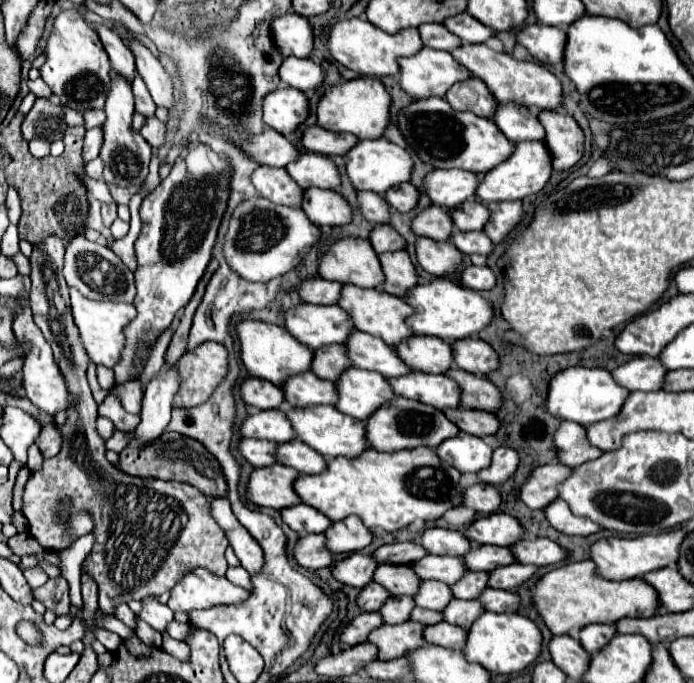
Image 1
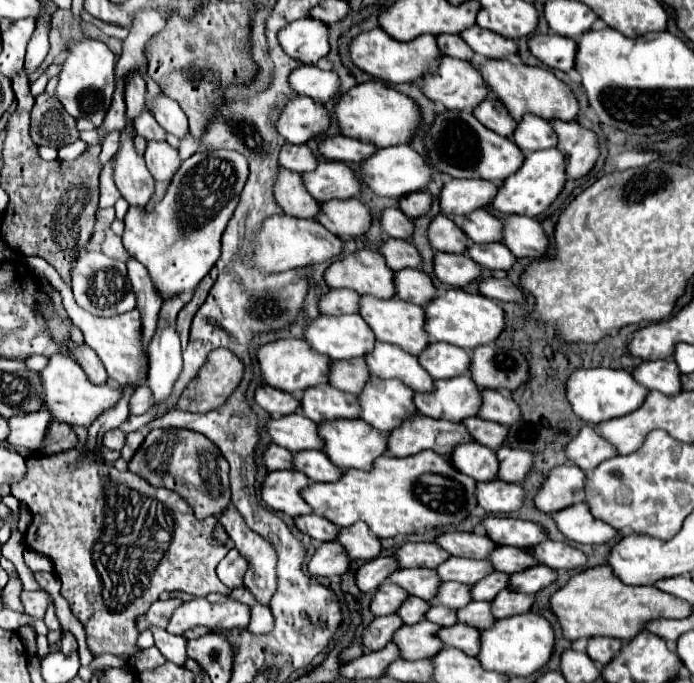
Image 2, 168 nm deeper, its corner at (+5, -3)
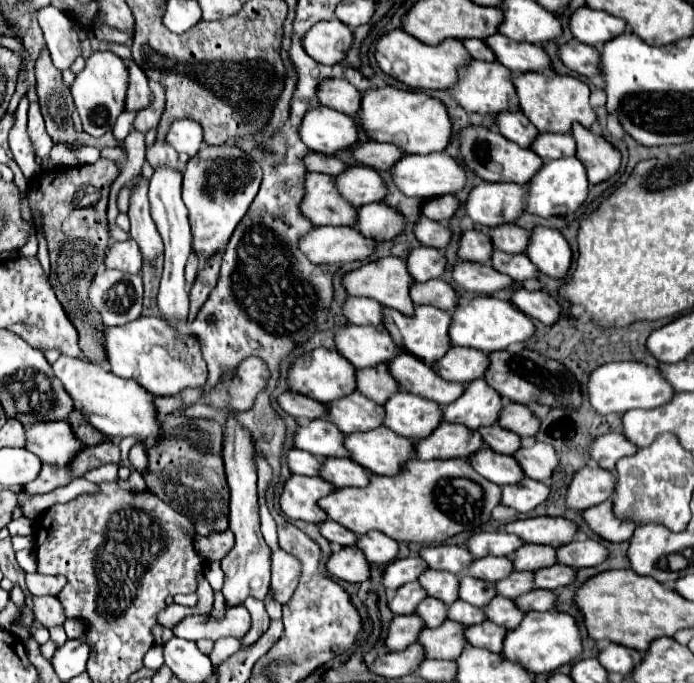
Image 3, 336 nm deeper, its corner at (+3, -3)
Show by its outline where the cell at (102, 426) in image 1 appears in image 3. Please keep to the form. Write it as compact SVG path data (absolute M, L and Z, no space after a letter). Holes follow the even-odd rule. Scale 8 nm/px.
M115 441L109 443L101 443L95 447L87 447L87 451L83 449L71 463L69 463L69 473L71 479L83 477L87 471L97 469L105 463L119 463L119 445Z

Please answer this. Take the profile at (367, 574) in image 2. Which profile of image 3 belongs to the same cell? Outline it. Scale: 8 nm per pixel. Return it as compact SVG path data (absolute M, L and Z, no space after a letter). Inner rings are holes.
M405 557L405 559L397 559L393 563L387 565L385 573L383 573L383 585L389 591L397 591L397 587L409 583L409 581L417 581L419 575L427 569L427 563L423 563L423 559L417 557Z

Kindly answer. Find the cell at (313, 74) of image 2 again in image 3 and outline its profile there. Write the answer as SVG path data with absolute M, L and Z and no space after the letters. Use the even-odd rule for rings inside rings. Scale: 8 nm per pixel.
M327 79L321 83L319 101L335 111L355 115L361 107L361 93L345 79Z

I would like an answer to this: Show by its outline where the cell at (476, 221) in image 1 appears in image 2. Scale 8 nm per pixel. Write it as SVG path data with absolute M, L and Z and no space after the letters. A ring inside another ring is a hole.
M477 209L465 215L465 223L461 225L461 229L475 243L493 243L493 241L501 241L503 225L487 209Z

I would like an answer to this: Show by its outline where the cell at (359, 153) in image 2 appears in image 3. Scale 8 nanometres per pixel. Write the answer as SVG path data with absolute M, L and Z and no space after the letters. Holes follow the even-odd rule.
M369 141L353 149L353 159L359 165L367 165L377 171L389 171L403 155L405 153L399 147L379 143L379 141Z

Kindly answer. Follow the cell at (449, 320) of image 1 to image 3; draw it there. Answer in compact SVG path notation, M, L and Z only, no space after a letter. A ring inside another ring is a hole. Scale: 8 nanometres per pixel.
M485 295L469 299L469 301L461 299L453 311L453 325L449 329L453 345L473 347L485 353L503 351L511 343L523 343L533 333L535 333L535 323L531 321L531 317L527 317L523 311L519 311L509 301L501 301L501 299L485 297Z

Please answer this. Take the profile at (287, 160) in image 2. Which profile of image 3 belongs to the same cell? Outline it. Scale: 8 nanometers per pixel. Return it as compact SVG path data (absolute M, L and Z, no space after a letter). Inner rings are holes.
M311 153L311 155L305 157L305 167L307 167L307 171L335 175L335 173L343 173L349 165L343 163L337 157L329 157L329 155L323 155L323 153Z

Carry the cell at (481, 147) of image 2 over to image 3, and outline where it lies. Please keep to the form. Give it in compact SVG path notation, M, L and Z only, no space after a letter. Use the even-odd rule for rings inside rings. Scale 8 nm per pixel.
M467 127L461 131L461 155L463 155L463 165L465 169L477 173L485 181L503 181L503 183L517 183L517 185L527 185L527 179L539 171L539 155L531 149L523 149L517 143L511 143L499 133L493 133L485 127Z

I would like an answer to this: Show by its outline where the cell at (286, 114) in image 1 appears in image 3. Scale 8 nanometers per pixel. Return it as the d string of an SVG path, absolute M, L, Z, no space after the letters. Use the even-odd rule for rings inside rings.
M317 107L309 111L299 127L303 143L317 153L337 155L357 143L359 131L353 117L329 107Z

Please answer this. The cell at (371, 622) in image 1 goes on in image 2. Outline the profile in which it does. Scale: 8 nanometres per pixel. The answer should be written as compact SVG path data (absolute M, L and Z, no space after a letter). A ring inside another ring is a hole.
M385 615L385 617L375 617L361 635L361 643L365 649L375 651L385 647L391 641L391 635L403 625L403 621L397 615Z

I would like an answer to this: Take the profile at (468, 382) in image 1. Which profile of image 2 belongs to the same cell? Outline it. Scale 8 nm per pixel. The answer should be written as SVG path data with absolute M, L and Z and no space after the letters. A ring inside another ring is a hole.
M483 389L479 417L501 423L501 425L513 425L521 417L521 413L519 413L517 403L505 393L495 391L495 389Z

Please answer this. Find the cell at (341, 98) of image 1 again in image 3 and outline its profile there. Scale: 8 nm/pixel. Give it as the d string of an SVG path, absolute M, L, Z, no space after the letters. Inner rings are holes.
M389 85L369 89L363 93L359 117L363 129L373 141L393 143L401 147L405 153L419 153L419 155L437 153L443 151L451 141L451 117L447 107L439 99L429 97L423 91L397 89Z

